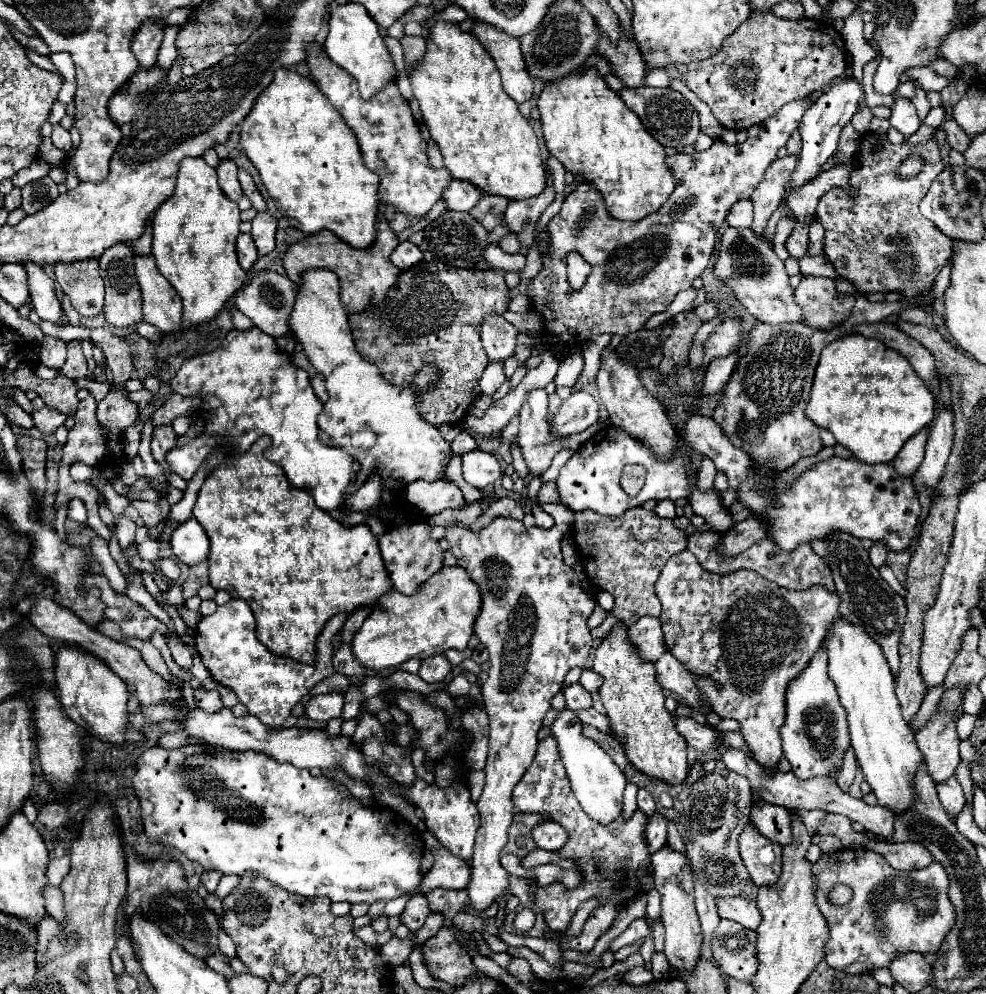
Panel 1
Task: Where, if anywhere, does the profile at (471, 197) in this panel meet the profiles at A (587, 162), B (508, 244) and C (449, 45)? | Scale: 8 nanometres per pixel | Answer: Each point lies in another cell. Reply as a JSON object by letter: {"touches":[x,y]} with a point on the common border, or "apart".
{"A":"apart","B":"apart","C":{"touches":[472,183]}}

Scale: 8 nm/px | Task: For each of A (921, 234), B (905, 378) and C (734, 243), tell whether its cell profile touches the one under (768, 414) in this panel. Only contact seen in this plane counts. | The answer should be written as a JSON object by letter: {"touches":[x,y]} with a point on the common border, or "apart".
{"A":{"touches":[910,299]},"B":{"touches":[813,377]},"C":{"touches":[779,323]}}

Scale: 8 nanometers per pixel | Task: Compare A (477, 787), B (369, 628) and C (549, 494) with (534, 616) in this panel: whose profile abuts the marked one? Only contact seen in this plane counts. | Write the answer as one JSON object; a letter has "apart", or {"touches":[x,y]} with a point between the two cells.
{"A":{"touches":[483,787]},"B":{"touches":[479,592]},"C":{"touches":[550,502]}}

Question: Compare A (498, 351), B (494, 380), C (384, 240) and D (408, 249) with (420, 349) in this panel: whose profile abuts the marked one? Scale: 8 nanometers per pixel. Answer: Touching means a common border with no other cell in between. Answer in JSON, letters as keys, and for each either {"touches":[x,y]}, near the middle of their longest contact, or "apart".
{"A":{"touches":[480,335]},"B":{"touches":[480,378]},"C":{"touches":[380,300]},"D":{"touches":[412,266]}}

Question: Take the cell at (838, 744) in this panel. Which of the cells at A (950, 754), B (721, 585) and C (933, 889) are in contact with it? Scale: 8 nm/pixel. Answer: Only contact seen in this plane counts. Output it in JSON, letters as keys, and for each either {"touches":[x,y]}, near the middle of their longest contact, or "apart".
{"A":"apart","B":{"touches":[785,701]},"C":"apart"}

